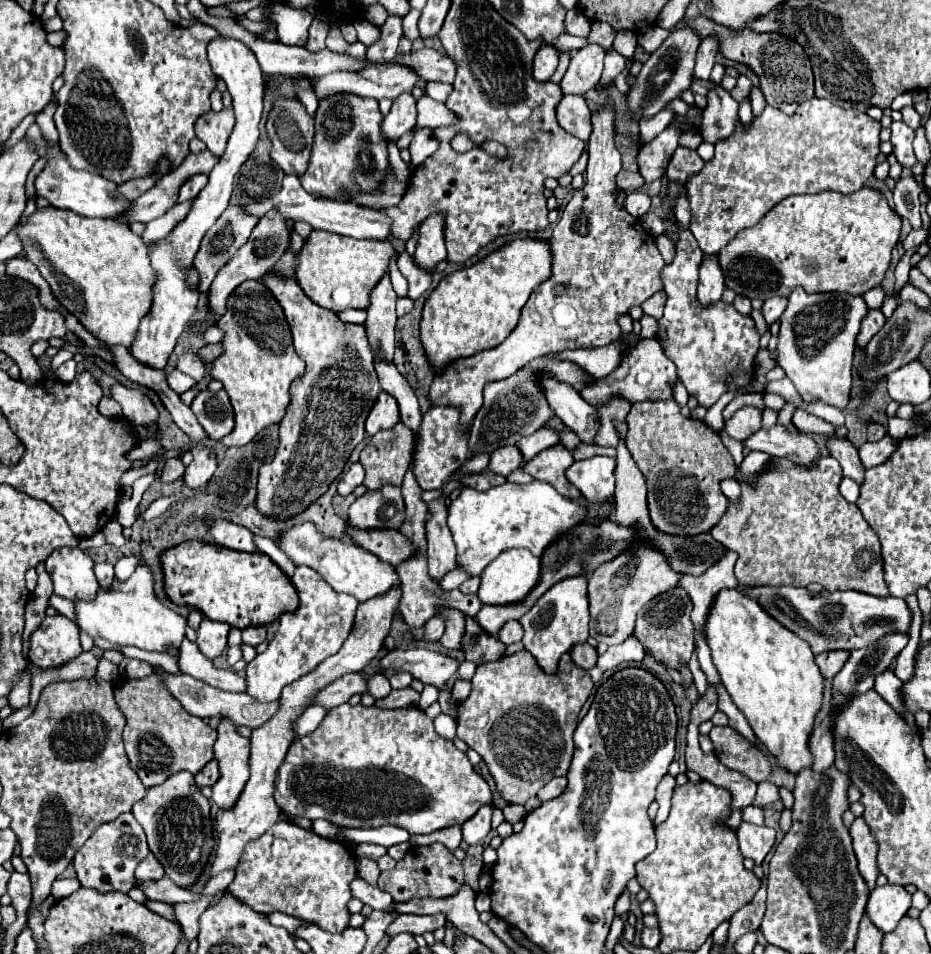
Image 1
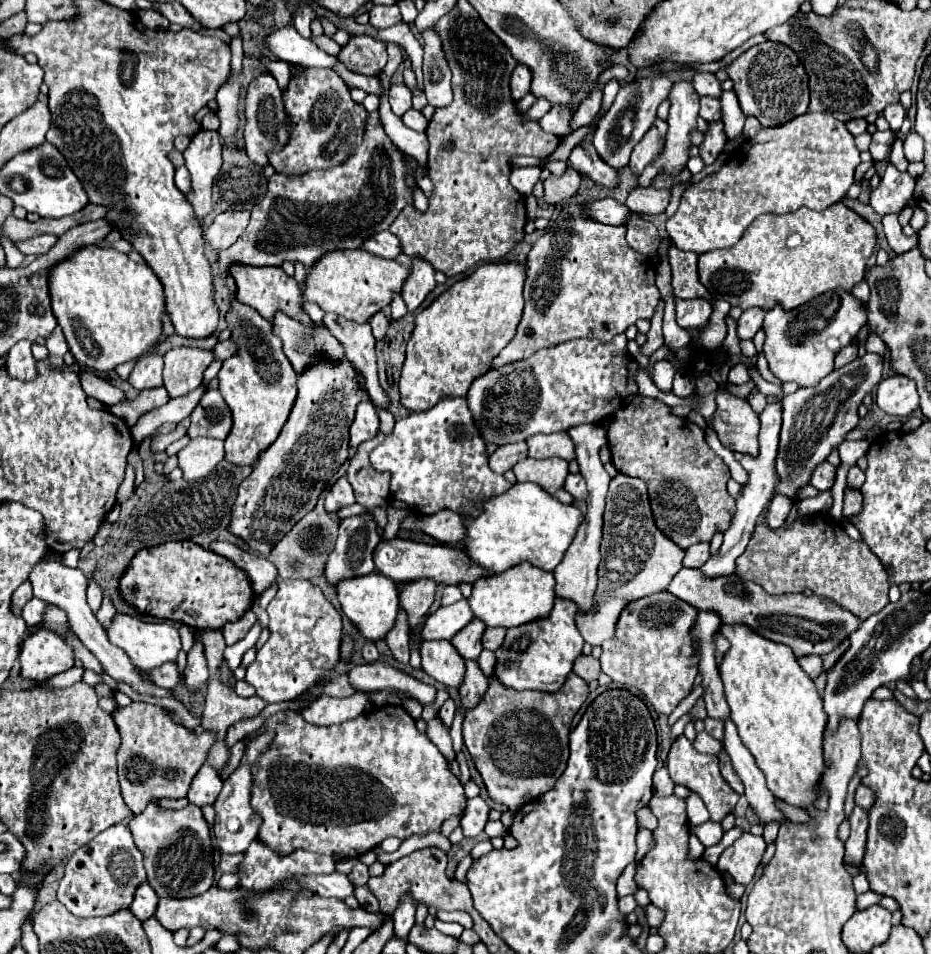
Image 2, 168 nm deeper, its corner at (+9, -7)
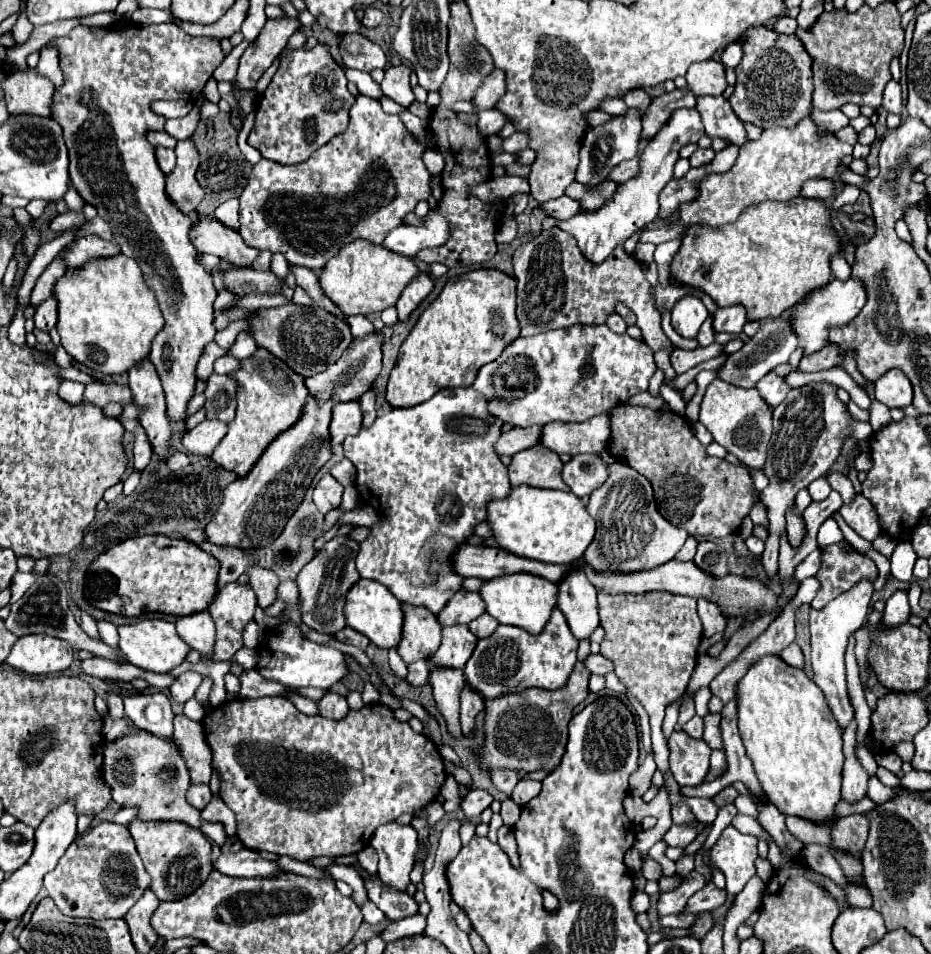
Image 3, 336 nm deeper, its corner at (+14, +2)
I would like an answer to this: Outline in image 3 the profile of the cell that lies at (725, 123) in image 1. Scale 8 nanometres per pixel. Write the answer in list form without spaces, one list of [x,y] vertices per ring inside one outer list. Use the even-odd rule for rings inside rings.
[[[698,149],[692,153],[692,157],[688,159],[690,161],[690,167],[702,167],[706,163],[710,163],[714,159],[714,151],[712,149]]]

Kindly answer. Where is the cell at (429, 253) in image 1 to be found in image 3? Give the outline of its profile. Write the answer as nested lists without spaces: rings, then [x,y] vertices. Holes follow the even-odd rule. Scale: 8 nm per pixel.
[[[420,273],[400,295],[398,303],[396,303],[396,309],[398,309],[398,319],[400,321],[408,321],[410,313],[430,295],[430,291],[434,289],[434,281],[426,275],[426,273]]]

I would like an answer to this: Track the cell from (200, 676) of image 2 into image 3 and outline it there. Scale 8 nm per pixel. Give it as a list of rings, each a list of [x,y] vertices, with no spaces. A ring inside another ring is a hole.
[[[188,671],[188,673],[182,673],[174,685],[170,687],[170,697],[176,701],[176,703],[186,703],[188,699],[192,699],[196,695],[196,689],[198,685],[202,683],[202,675],[196,673],[196,671]]]

